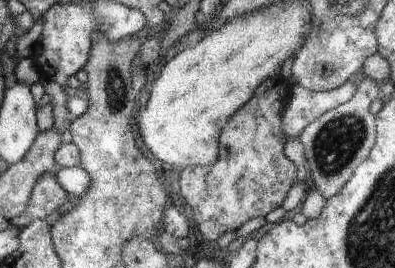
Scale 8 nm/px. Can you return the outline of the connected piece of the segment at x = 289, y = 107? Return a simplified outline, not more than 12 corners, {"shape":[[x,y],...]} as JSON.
{"shape":[[356,79],[312,92],[294,84],[281,114],[284,139],[350,101]]}

